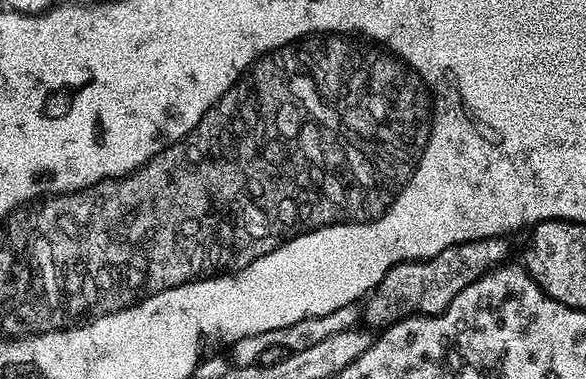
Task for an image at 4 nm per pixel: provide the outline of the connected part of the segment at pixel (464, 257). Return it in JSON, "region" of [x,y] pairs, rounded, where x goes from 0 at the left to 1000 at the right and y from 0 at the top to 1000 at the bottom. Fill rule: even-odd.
{"region":[[[862,628],[846,631],[814,631],[809,641],[788,641],[782,652],[766,652],[751,668],[744,668],[735,683],[701,683],[691,694],[679,694],[647,741],[645,755],[623,781],[621,797],[614,810],[614,842],[626,865],[657,868],[671,852],[679,852],[686,842],[698,842],[703,831],[749,831],[799,749],[828,723],[838,704],[857,699],[863,683]]]}

